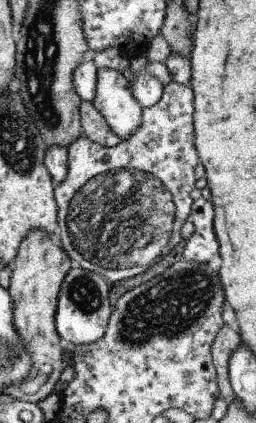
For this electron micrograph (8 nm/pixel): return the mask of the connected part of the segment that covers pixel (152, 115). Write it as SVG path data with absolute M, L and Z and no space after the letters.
M175 81L164 86L161 98L153 106L142 109L138 130L115 147L104 147L79 135L66 148L68 175L54 188L58 208L57 238L63 250L73 264L103 275L107 282L144 273L167 256L182 239L181 227L187 222L194 201L191 191L196 188L195 167L200 159L195 144L192 88Z

